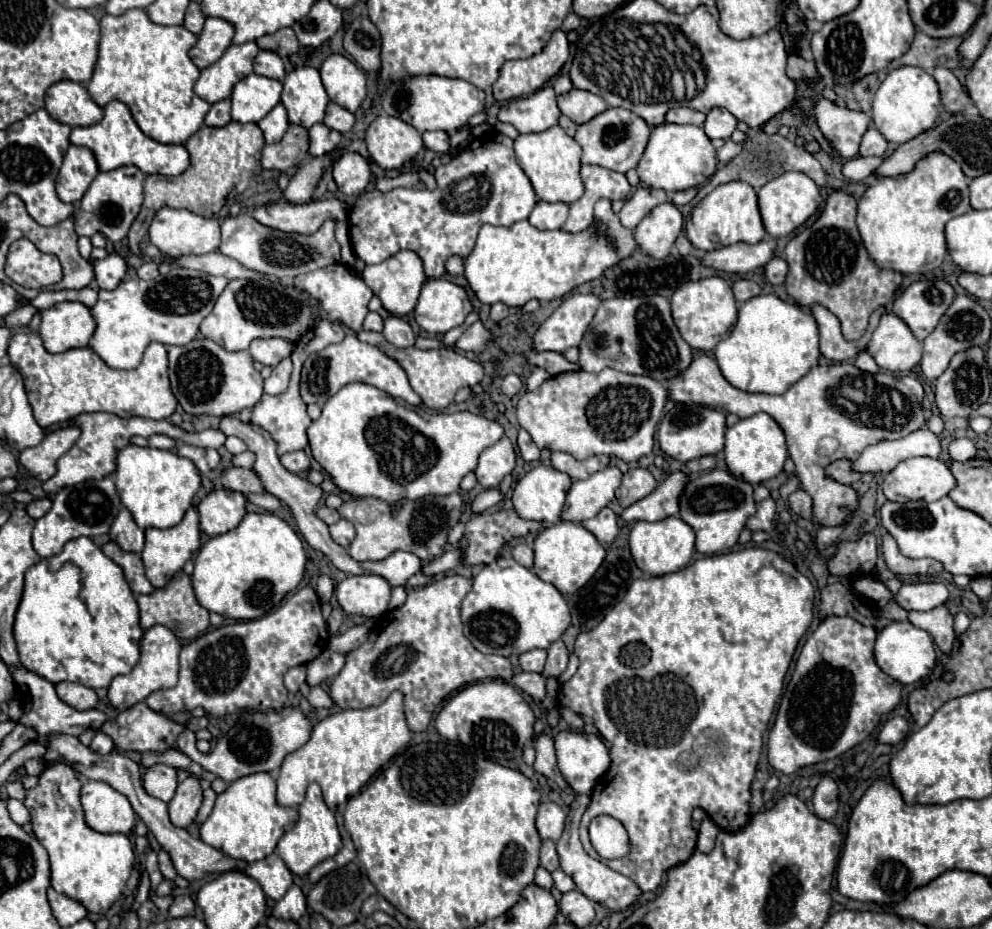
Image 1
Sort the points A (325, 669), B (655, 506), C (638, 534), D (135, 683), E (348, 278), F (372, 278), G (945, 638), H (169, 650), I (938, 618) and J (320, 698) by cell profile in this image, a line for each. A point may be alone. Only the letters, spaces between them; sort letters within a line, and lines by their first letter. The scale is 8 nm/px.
A
B
C
D H
E
F
G I
J

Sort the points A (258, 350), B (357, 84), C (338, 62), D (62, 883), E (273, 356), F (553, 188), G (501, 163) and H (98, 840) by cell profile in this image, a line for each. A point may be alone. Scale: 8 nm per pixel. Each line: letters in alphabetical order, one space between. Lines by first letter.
A E
B C
D H
F
G

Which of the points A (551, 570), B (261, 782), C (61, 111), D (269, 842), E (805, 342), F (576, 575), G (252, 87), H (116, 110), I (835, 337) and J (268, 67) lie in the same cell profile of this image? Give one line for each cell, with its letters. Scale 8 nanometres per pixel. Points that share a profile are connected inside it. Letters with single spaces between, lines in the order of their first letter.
A F
B D
C
E
G
H
I
J

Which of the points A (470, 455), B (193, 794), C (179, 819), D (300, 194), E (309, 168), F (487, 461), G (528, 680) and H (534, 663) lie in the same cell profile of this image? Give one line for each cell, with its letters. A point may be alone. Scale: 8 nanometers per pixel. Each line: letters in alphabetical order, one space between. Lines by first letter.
A
B C
D E
F
G
H

